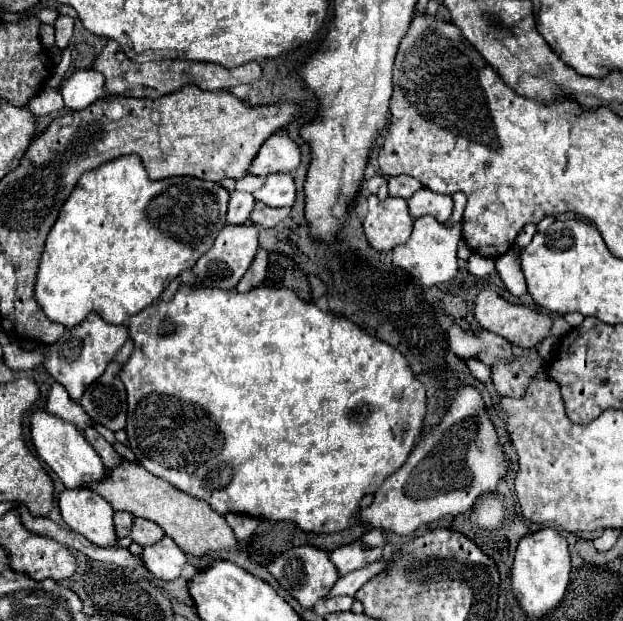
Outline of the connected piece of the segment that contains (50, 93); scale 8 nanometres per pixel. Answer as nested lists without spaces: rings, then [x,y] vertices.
[[[44,89],[36,97],[32,97],[32,101],[28,101],[26,107],[30,109],[30,113],[34,117],[42,117],[42,115],[48,115],[52,111],[60,111],[64,107],[64,101],[56,89]]]

